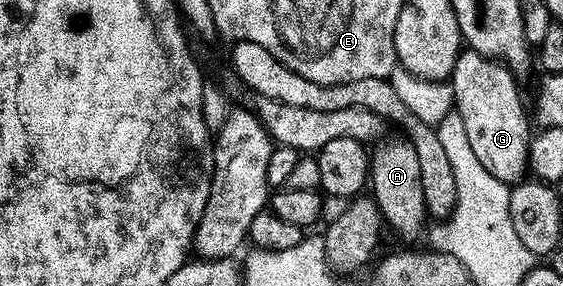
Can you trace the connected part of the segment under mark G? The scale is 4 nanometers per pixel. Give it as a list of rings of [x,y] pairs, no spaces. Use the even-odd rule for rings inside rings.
[[[464,49],[457,57],[457,65],[453,69],[449,82],[455,98],[454,114],[459,115],[465,124],[465,134],[469,137],[469,146],[477,156],[477,161],[481,161],[481,165],[485,165],[485,169],[489,169],[489,173],[493,173],[497,181],[508,185],[524,182],[529,171],[527,158],[533,130],[531,131],[532,124],[529,122],[528,108],[527,111],[523,108],[523,99],[519,96],[520,80],[515,72],[497,59],[490,59],[476,51]]]

